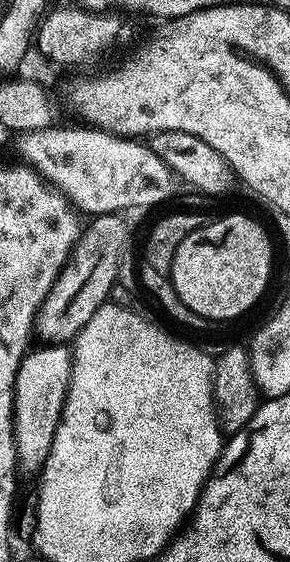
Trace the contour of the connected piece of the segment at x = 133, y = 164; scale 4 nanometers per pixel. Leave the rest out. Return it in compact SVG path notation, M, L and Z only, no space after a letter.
M95 125L59 126L22 132L18 139L24 156L20 156L44 179L58 185L80 212L88 211L91 217L127 213L130 207L155 207L170 197L173 173L146 142Z

